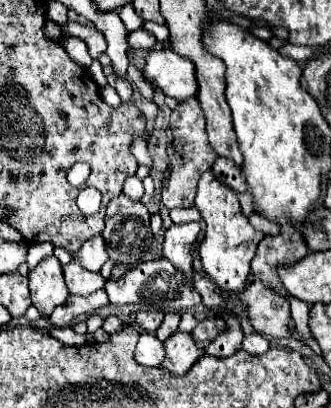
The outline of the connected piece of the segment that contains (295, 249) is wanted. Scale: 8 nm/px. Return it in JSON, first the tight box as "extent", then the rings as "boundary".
{"extent":[253,224,309,298],"boundary":[[[283,224],[277,236],[265,236],[259,242],[257,254],[253,258],[253,270],[263,270],[263,284],[269,284],[277,294],[287,298],[287,292],[277,278],[277,266],[297,262],[307,254],[307,250],[309,248],[303,234],[297,228]]]}

